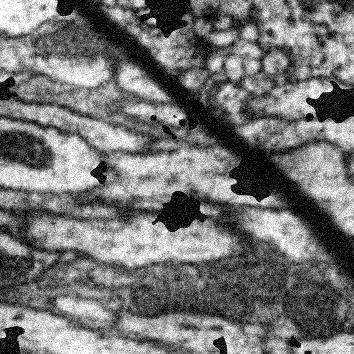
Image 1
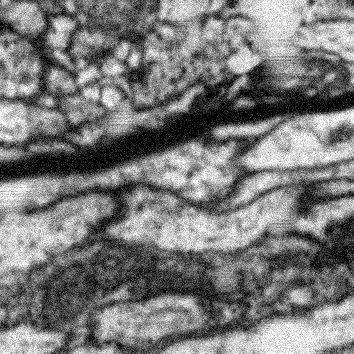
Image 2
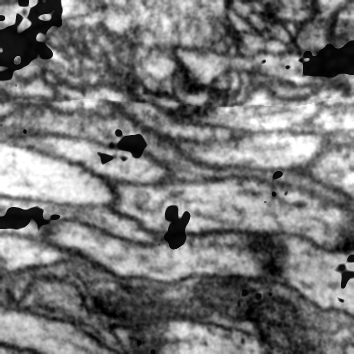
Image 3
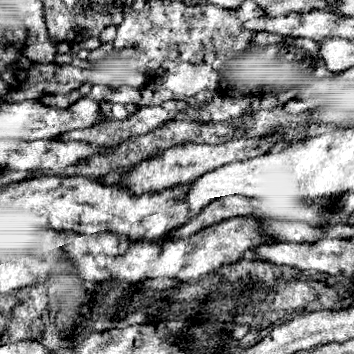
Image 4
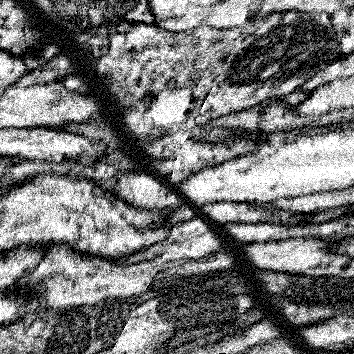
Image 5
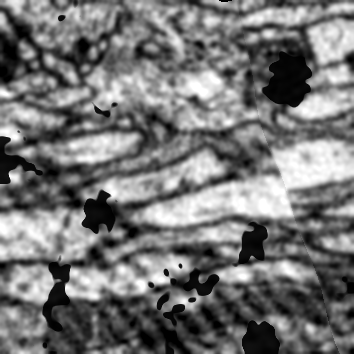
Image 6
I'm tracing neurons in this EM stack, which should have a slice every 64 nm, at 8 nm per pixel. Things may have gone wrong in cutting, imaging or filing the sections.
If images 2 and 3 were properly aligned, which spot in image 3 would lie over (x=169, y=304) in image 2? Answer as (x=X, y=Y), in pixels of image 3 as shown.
(x=178, y=331)

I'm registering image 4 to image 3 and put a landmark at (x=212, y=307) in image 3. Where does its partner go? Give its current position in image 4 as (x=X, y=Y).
(x=137, y=311)

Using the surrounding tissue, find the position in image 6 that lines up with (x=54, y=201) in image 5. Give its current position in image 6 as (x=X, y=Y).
(x=23, y=233)

